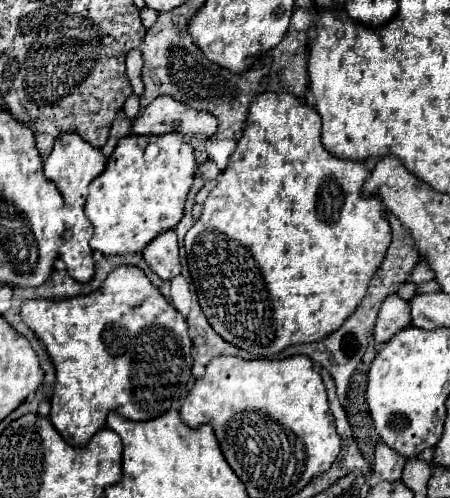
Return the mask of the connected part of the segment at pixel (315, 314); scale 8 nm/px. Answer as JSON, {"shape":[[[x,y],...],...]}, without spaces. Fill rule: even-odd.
{"shape":[[[264,92],[254,96],[246,120],[246,128],[242,132],[242,138],[236,144],[234,154],[228,160],[228,166],[220,172],[218,184],[208,194],[200,218],[194,222],[194,226],[188,230],[184,238],[186,258],[188,258],[188,270],[194,280],[194,288],[198,294],[198,304],[208,318],[210,326],[230,344],[250,352],[252,356],[274,356],[282,352],[290,344],[320,340],[320,336],[328,336],[328,332],[334,332],[340,328],[344,318],[348,318],[356,304],[364,298],[364,292],[368,288],[368,282],[376,268],[380,266],[380,260],[384,258],[384,248],[388,248],[390,240],[390,228],[388,220],[384,216],[382,200],[378,196],[364,196],[362,186],[368,180],[370,170],[364,162],[358,160],[342,160],[334,154],[330,154],[322,142],[320,142],[320,116],[316,108],[308,106],[294,94],[282,94],[282,92]]]}

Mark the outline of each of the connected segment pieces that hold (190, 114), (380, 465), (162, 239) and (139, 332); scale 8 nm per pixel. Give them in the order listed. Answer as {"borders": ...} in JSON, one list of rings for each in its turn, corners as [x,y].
{"borders":[[[[172,96],[154,98],[144,112],[132,120],[134,134],[198,134],[212,136],[216,132],[216,118],[210,112],[192,110],[186,104],[174,100]]],[[[380,442],[380,444],[376,446],[372,468],[374,468],[374,472],[376,472],[382,480],[388,480],[388,482],[400,480],[400,474],[402,474],[404,464],[406,464],[406,458],[400,458],[400,454],[396,454],[396,452],[394,452],[392,448],[388,448],[384,442]]],[[[174,230],[160,232],[142,252],[148,266],[164,280],[172,280],[180,274],[180,258],[178,258],[178,242]]],[[[118,266],[112,270],[100,292],[96,290],[92,294],[64,300],[24,300],[20,316],[24,324],[36,332],[52,358],[56,384],[50,400],[50,420],[72,446],[86,444],[100,428],[104,428],[110,410],[120,412],[128,420],[150,420],[170,408],[178,408],[180,400],[190,390],[192,340],[188,336],[186,320],[136,266]]]]}

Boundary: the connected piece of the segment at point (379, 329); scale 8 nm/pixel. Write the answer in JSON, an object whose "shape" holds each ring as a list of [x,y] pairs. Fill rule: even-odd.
{"shape":[[[388,296],[378,312],[378,320],[374,326],[374,338],[376,342],[386,342],[392,338],[400,328],[410,326],[410,312],[408,302],[398,296]]]}

